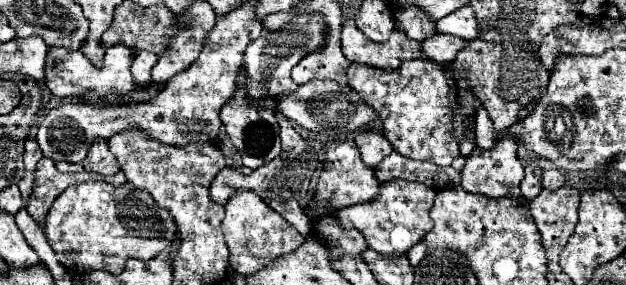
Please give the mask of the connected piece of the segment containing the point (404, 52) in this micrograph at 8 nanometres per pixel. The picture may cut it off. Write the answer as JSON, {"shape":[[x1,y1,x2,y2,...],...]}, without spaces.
{"shape":[[352,19,344,21,342,27,342,51,350,63,364,63,384,71,394,71,408,59,428,59,418,41,410,41,398,31,392,33,388,43,368,41]]}

